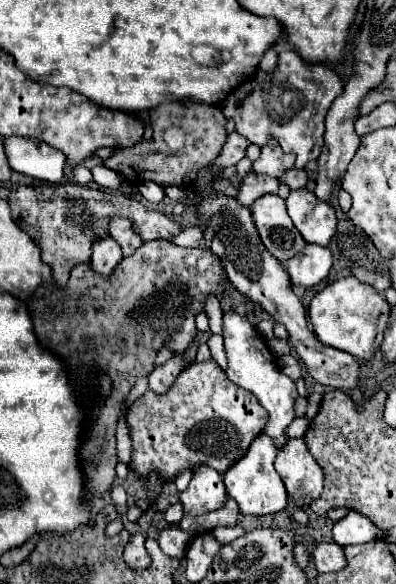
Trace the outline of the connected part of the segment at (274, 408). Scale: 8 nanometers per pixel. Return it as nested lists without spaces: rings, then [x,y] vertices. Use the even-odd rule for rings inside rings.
[[[224,314],[224,348],[226,348],[226,358],[228,358],[228,368],[226,376],[230,382],[250,390],[258,402],[266,408],[268,412],[268,422],[264,432],[272,436],[278,444],[278,448],[286,442],[284,430],[286,426],[294,420],[294,400],[298,396],[296,384],[280,372],[274,354],[270,352],[266,338],[240,314]]]

